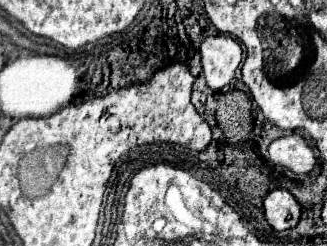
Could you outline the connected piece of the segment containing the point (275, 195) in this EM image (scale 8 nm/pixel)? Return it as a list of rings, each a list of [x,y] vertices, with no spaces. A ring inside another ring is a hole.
[[[272,190],[264,198],[264,216],[274,230],[290,230],[300,222],[302,206],[288,190]]]

